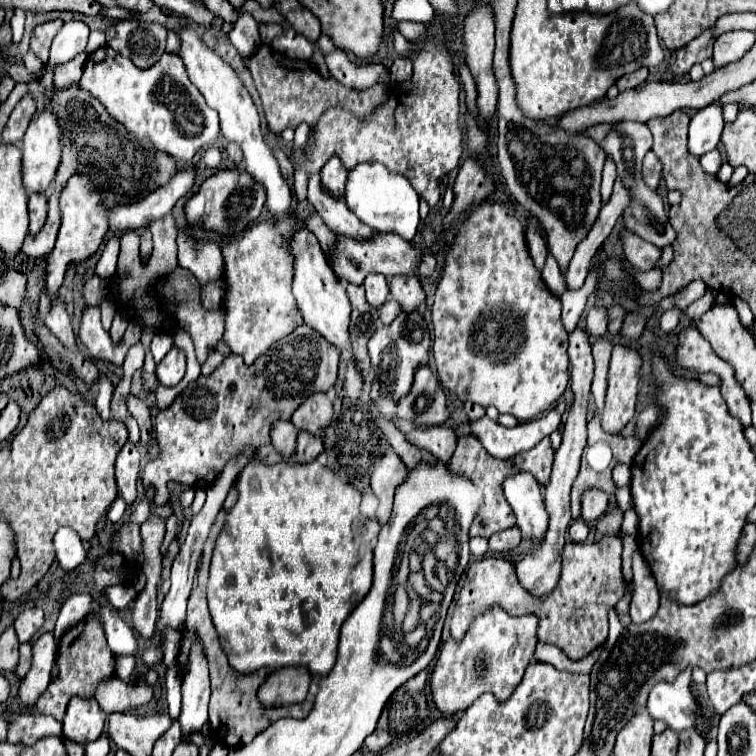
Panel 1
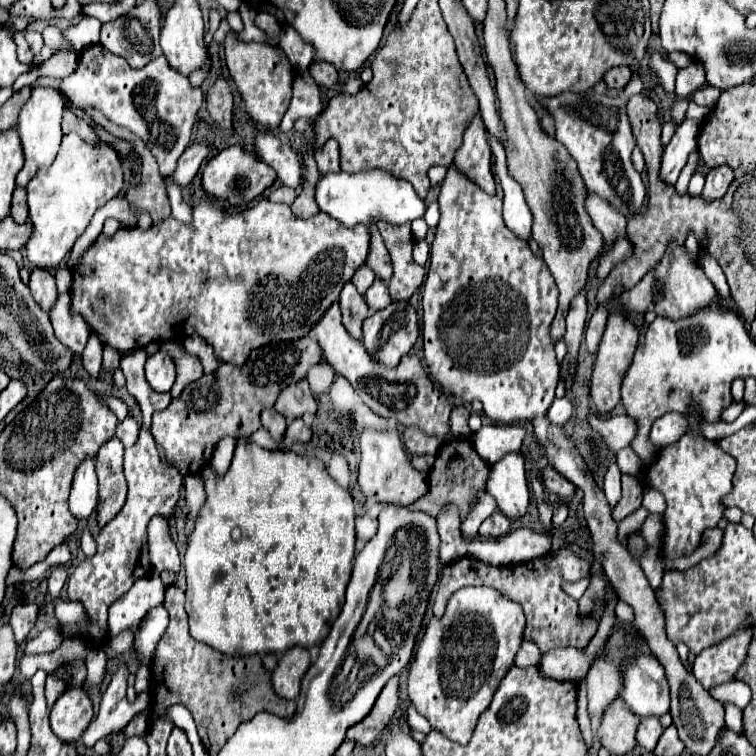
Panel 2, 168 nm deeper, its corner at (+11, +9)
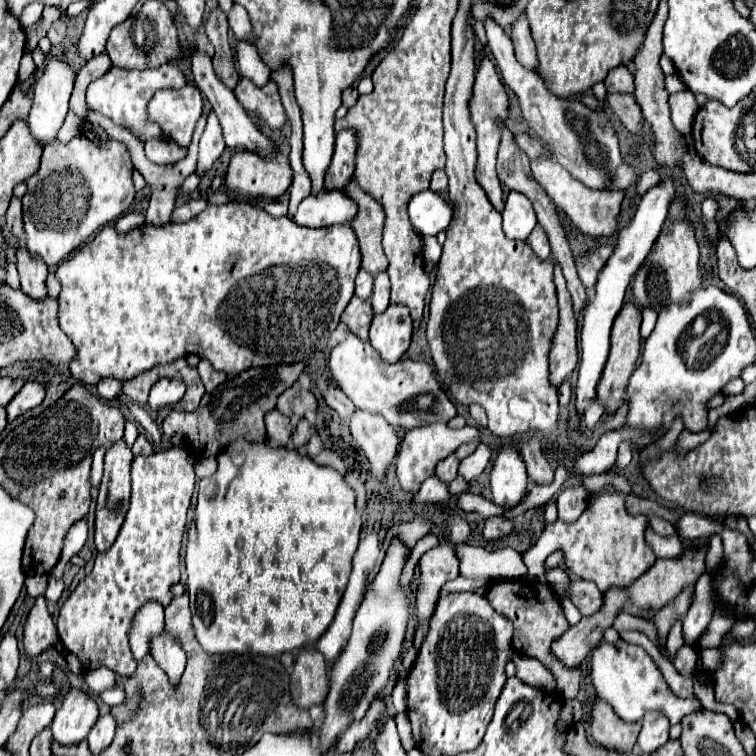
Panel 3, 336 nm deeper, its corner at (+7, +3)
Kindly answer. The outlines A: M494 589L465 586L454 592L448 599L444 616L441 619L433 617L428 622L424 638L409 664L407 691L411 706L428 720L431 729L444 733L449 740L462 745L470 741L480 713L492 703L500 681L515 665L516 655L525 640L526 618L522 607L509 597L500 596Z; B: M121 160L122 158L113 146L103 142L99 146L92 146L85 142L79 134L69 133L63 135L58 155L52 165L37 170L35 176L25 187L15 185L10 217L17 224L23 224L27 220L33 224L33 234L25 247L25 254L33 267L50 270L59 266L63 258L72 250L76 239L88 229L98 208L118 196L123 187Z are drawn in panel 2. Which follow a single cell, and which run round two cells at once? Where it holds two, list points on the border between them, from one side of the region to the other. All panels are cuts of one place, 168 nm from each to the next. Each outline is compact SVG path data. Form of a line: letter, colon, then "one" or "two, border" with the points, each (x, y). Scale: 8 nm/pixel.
A: one
B: two, border (25, 187), (28, 208), (27, 217), (29, 219)

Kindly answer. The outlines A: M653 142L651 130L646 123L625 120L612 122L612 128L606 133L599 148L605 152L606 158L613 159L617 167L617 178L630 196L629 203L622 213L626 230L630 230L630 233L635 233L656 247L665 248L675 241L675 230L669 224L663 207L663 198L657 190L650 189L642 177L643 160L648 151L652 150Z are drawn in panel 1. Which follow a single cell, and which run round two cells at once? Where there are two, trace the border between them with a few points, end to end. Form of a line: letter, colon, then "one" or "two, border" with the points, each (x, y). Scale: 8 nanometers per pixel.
A: one

